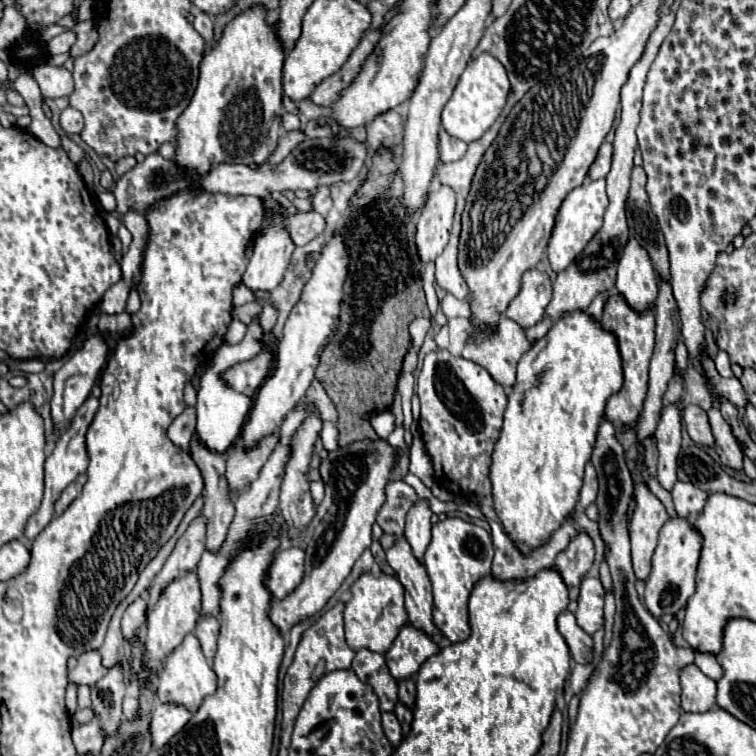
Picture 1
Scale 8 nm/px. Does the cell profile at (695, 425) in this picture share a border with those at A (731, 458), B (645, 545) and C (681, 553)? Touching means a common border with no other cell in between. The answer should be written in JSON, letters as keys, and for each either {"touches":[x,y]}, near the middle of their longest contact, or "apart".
{"A":{"touches":[710,428]},"B":"apart","C":"apart"}

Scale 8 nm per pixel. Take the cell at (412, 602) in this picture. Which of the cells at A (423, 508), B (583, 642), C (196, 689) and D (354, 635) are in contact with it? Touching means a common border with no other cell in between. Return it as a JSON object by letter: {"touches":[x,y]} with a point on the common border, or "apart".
{"A":{"touches":[412,549]},"B":"apart","C":"apart","D":{"touches":[403,596]}}

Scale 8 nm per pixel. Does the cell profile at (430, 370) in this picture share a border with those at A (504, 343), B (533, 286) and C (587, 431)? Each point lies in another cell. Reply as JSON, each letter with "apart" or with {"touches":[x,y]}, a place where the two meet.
{"A":{"touches":[484,369]},"B":"apart","C":{"touches":[494,446]}}

